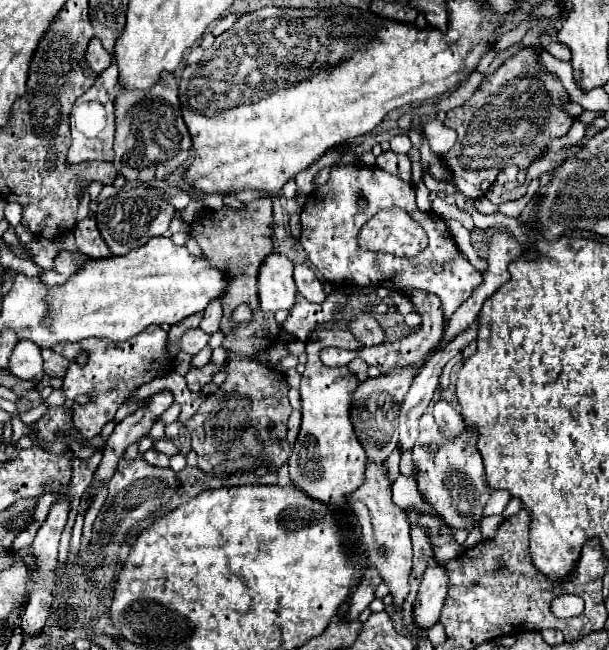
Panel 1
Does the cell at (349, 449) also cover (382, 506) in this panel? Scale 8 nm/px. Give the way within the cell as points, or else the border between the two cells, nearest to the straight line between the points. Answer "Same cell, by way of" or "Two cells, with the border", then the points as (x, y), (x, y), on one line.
Two cells, with the border (348, 510), (346, 496), (354, 492), (356, 488), (359, 488), (362, 485), (367, 461)

